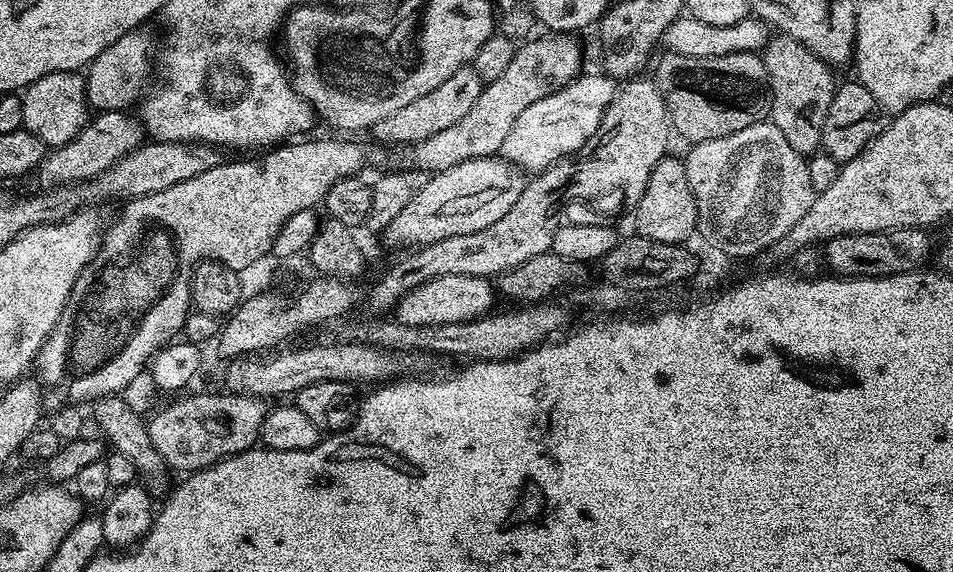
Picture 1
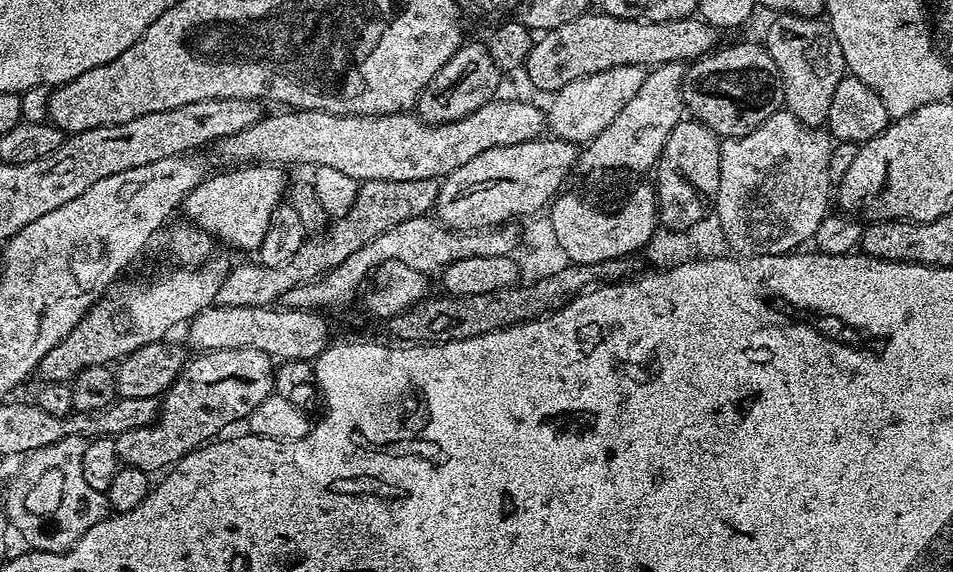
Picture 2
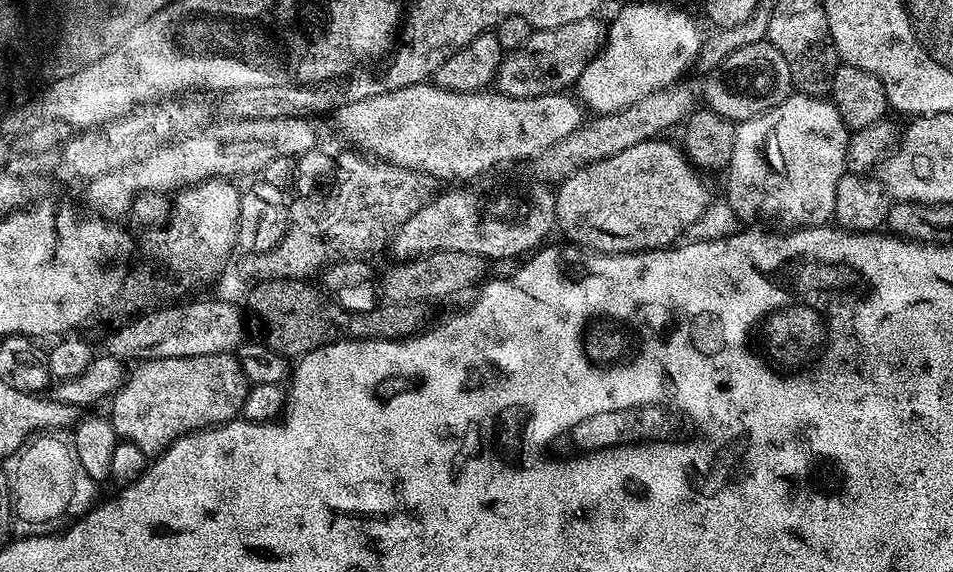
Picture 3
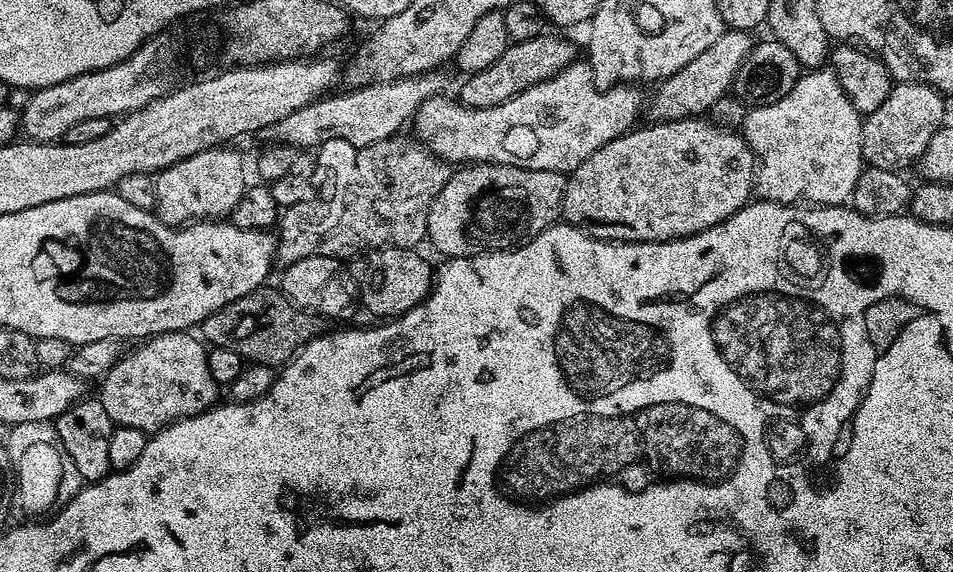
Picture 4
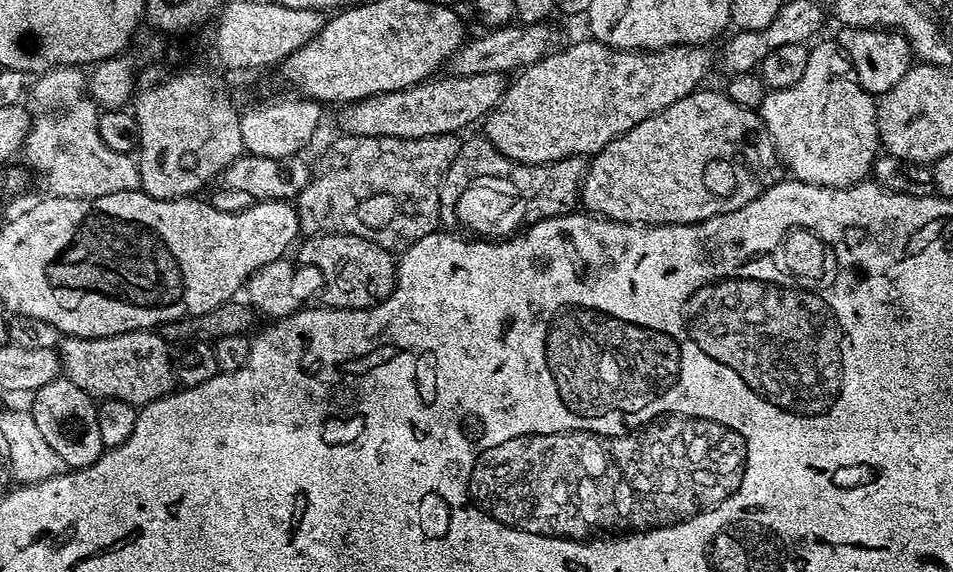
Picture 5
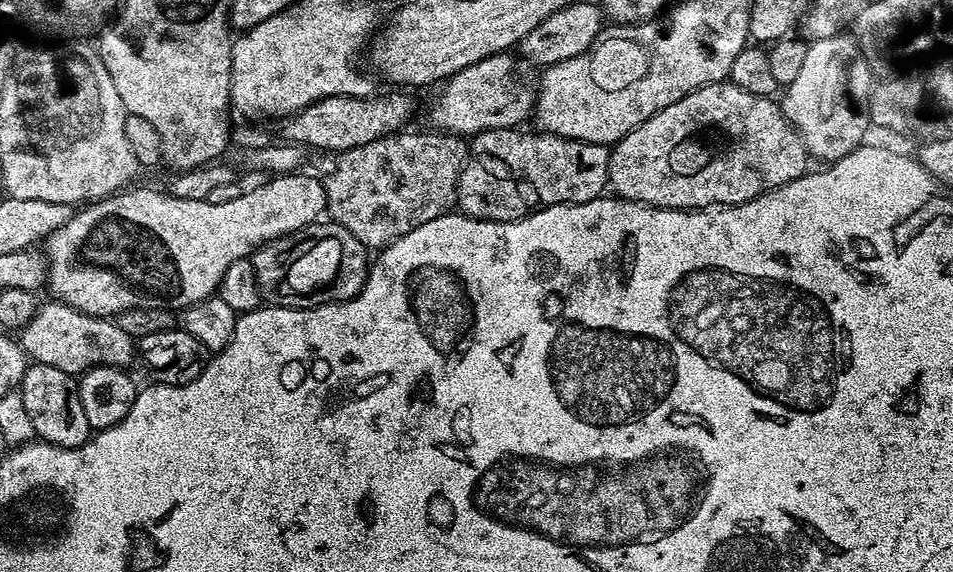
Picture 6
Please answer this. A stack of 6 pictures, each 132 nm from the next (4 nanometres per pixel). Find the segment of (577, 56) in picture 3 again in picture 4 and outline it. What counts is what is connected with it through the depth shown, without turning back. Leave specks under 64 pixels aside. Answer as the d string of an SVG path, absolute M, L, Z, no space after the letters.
M545 34L538 38L530 38L526 42L509 43L507 50L486 70L478 70L467 77L468 80L460 88L458 99L460 103L471 108L485 108L486 106L498 106L534 86L538 82L546 82L554 78L566 66L570 66L575 60L576 48L564 36L551 36Z

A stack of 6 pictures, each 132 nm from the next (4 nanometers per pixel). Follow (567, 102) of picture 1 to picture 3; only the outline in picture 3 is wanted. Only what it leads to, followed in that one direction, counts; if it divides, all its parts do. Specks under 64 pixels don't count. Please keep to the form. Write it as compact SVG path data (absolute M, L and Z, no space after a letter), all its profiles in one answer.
M652 2L626 6L612 24L610 20L604 47L576 79L575 95L589 113L621 112L656 89L675 85L683 77L680 75L697 63L701 39L695 22L676 8Z

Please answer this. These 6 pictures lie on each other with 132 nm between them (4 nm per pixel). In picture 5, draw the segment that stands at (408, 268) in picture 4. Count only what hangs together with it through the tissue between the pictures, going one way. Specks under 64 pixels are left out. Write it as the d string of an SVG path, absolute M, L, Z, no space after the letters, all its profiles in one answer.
M341 232L321 234L299 245L300 264L312 264L324 279L322 300L334 308L372 308L392 293L396 285L397 261L387 248L370 242L365 236L347 236Z

